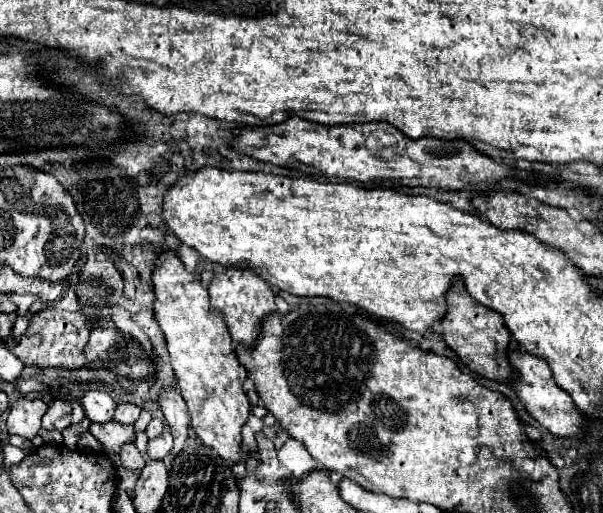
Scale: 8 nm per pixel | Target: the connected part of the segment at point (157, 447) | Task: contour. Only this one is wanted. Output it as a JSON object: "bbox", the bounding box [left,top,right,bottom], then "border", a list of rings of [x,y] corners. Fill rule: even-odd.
{"bbox":[147,427,173,459],"border":[[[165,427],[159,437],[149,441],[147,449],[149,449],[151,459],[165,459],[173,449],[173,435],[169,433],[169,427]]]}

